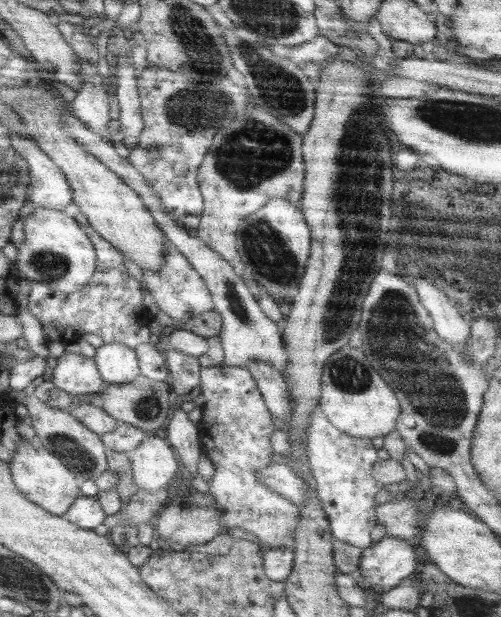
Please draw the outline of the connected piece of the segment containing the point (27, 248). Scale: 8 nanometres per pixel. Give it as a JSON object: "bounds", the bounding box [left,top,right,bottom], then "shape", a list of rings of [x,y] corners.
{"bounds":[16,207,96,294],"shape":[[[36,207],[34,212],[23,219],[25,242],[18,246],[16,270],[31,282],[49,284],[52,289],[66,294],[81,289],[96,268],[95,248],[85,229],[80,227],[74,217],[61,210]]]}

